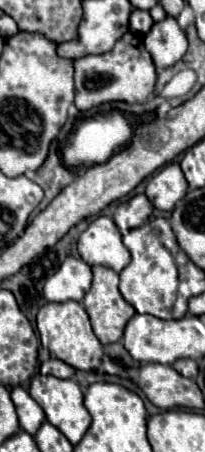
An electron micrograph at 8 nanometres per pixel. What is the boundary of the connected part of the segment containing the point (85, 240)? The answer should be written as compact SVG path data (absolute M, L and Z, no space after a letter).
M99 216L89 224L89 228L79 236L77 250L89 266L99 264L113 268L115 272L121 272L131 260L129 250L121 242L119 228L107 216Z

